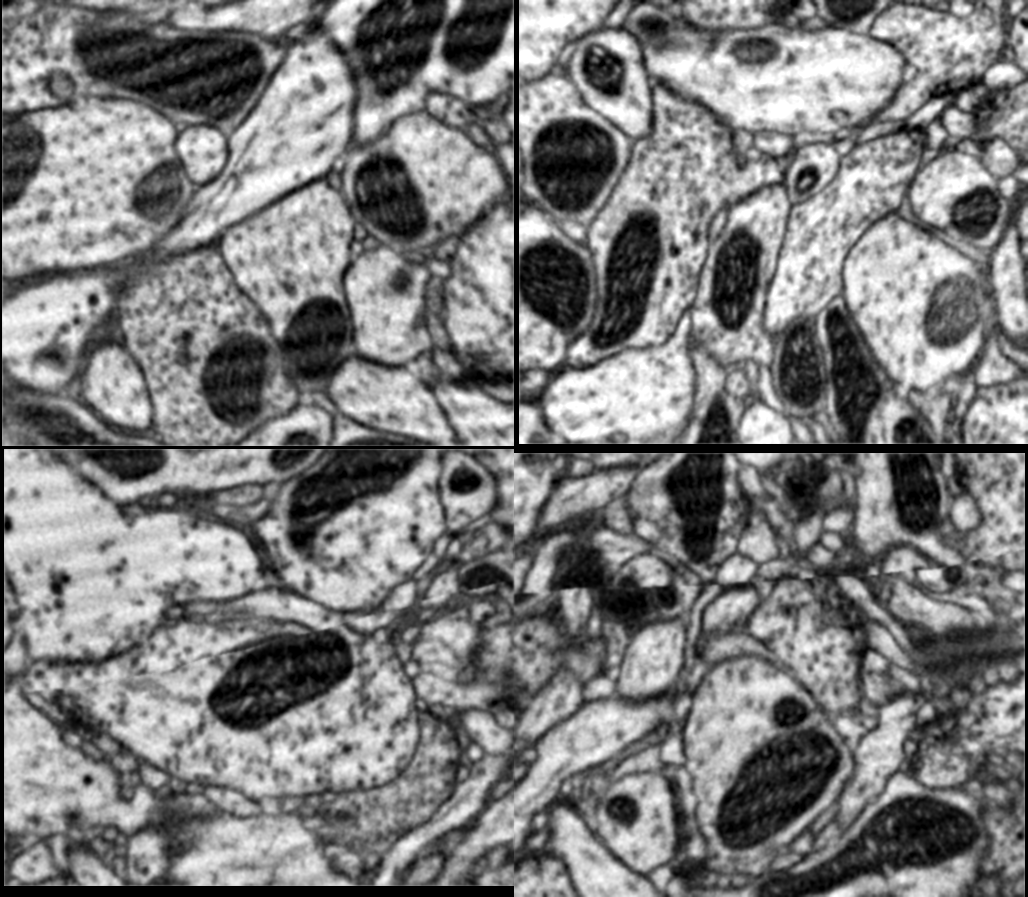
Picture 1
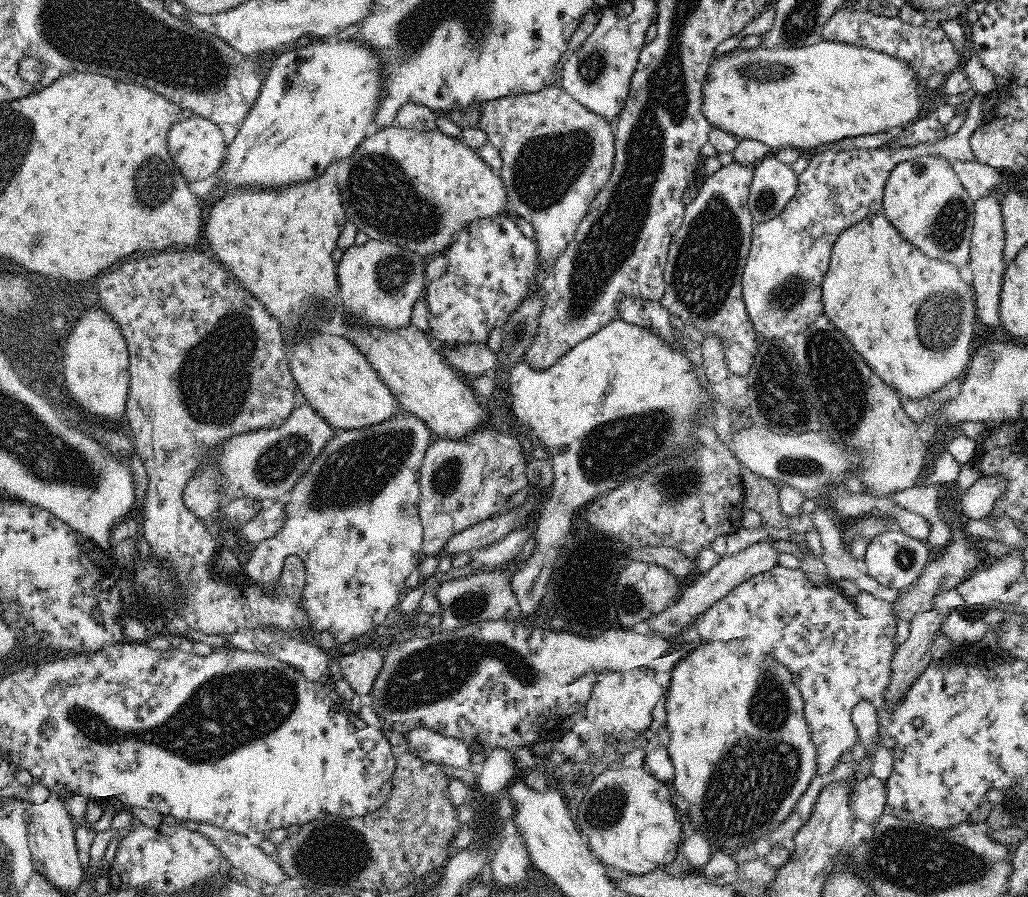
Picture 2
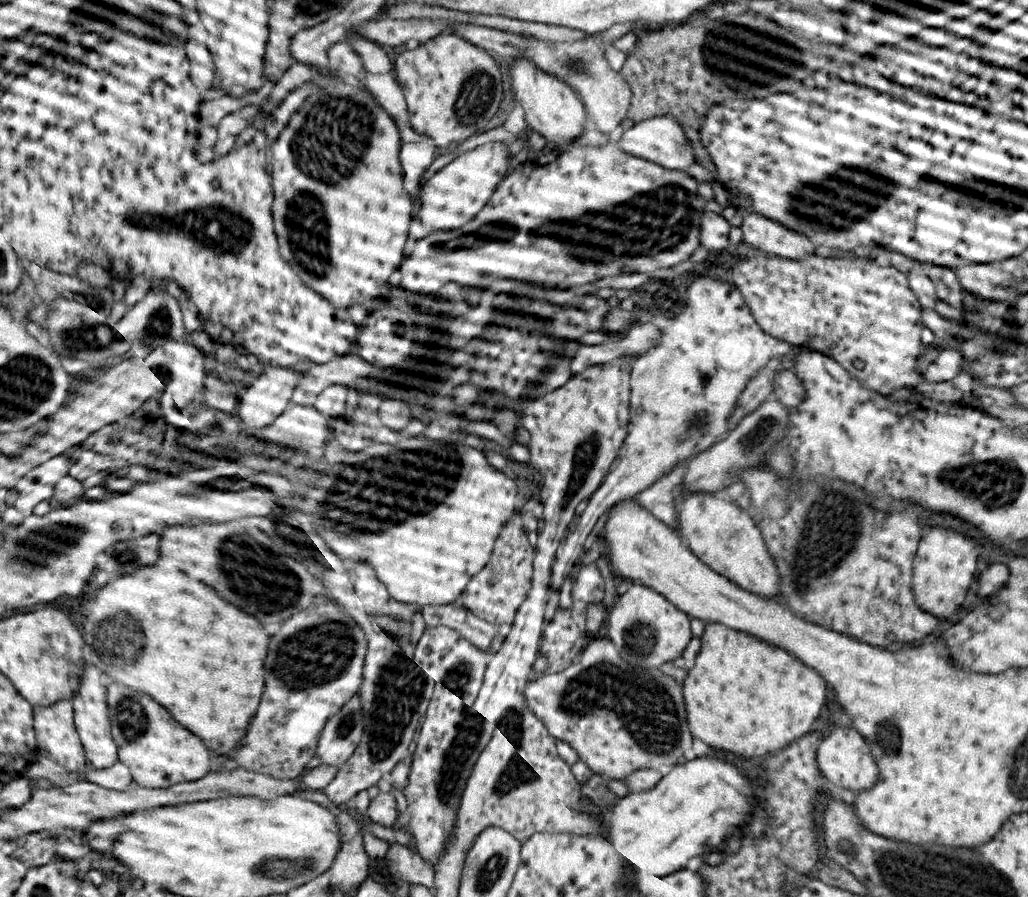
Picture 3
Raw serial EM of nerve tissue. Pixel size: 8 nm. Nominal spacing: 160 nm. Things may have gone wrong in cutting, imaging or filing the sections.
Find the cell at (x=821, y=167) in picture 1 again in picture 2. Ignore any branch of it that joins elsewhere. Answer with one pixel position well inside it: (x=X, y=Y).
(x=773, y=185)

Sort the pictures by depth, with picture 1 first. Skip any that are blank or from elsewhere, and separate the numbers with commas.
1, 2, 3

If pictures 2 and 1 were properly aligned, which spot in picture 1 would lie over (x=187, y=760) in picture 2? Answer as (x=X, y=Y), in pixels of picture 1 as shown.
(x=232, y=726)

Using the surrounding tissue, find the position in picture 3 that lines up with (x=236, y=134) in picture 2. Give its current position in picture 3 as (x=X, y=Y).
(x=805, y=772)

